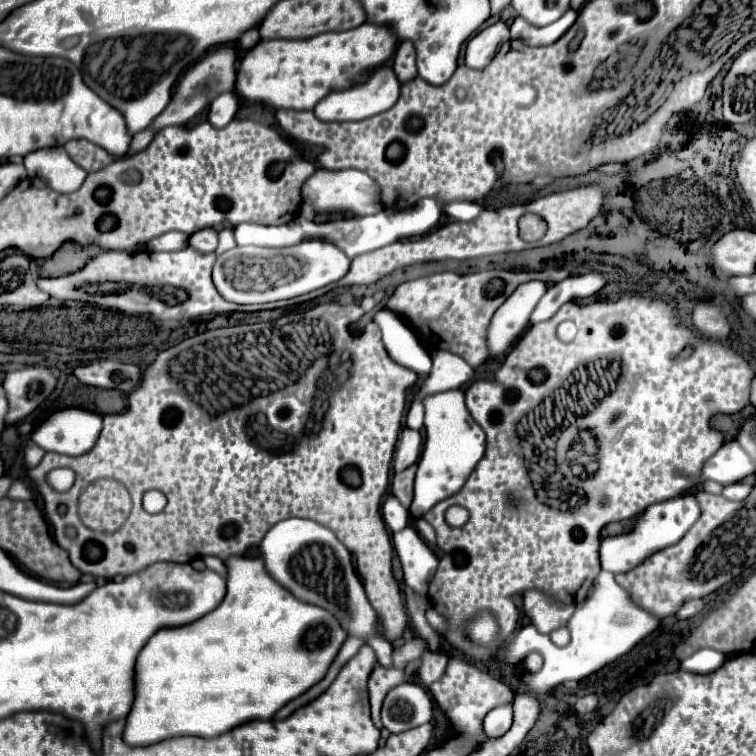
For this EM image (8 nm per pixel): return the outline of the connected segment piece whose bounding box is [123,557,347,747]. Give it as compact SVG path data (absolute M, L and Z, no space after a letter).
M227 559L227 597L217 609L183 627L159 629L141 649L135 665L135 699L125 719L123 741L145 747L181 735L217 737L251 719L271 719L287 701L317 683L347 633L325 609L295 599L263 567L261 559Z

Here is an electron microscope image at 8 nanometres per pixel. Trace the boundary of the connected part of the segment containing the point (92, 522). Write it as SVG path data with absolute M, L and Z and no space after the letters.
M99 479L79 497L81 521L93 531L117 531L125 523L129 511L129 491L115 479Z

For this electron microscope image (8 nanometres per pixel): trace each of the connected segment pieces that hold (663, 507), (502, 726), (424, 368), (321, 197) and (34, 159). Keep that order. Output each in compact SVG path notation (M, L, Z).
M685 493L675 499L667 499L661 503L651 505L637 521L635 529L627 535L617 535L617 537L607 537L601 543L601 567L611 573L627 573L641 565L647 557L653 553L675 545L699 519L699 501L695 493Z
M513 701L491 709L485 717L483 729L489 737L499 737L511 727L511 721L513 721Z
M377 311L373 321L381 329L383 345L393 361L397 361L401 367L407 367L415 371L417 375L425 377L431 371L431 357L417 341L415 333L403 323L399 315L393 311Z
M317 169L311 179L303 183L301 189L303 203L313 205L317 215L345 215L351 211L351 215L373 215L381 211L379 201L379 185L363 171L357 169L345 169L345 171L329 171L329 169Z
M51 147L33 151L25 157L25 167L29 177L39 177L57 193L73 193L77 191L87 173L71 161L63 147Z

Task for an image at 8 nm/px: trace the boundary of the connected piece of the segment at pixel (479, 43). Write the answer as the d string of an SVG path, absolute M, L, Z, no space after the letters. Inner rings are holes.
M497 21L483 31L479 31L469 43L465 53L465 63L473 69L483 69L491 61L503 41L509 41L509 27L503 21Z

